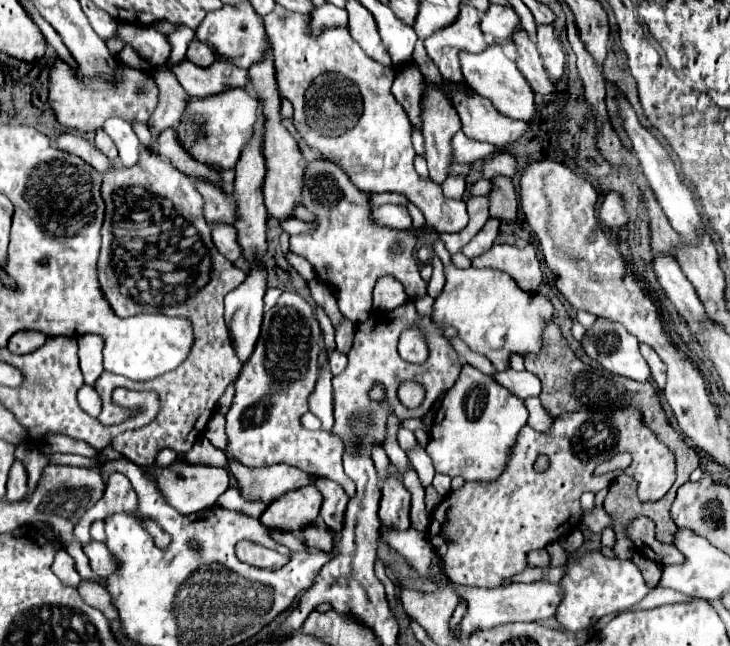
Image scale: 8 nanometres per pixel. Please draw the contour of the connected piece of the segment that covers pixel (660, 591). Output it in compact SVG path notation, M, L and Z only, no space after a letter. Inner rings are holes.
M654 588L646 594L646 598L635 605L633 610L647 610L649 608L656 608L656 606L662 606L662 604L678 604L678 602L686 602L686 600L692 600L690 596L684 596L676 590L668 590L668 588Z

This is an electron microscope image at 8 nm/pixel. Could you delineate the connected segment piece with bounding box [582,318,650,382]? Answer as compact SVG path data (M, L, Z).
M598 318L586 332L582 348L612 374L638 382L646 382L650 378L648 364L638 350L638 340L616 322L612 324L610 320Z

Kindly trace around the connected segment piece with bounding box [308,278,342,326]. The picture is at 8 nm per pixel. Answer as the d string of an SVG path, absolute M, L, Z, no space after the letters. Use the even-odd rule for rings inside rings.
M320 278L310 280L308 286L310 286L310 292L312 292L312 298L316 300L316 304L320 304L320 306L326 310L326 314L328 314L330 320L332 320L332 324L334 324L334 326L340 326L342 314L340 314L340 310L338 310L338 306L336 306L336 298L332 296L332 292L324 286L324 282L320 282Z

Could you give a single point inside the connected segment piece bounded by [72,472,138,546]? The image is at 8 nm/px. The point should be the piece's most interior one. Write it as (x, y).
(119, 496)

